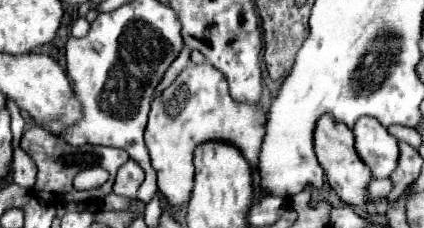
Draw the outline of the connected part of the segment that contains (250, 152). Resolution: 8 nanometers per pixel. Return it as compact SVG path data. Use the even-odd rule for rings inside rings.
M208 61L200 65L188 63L174 83L152 101L146 125L146 145L150 151L152 167L158 175L158 189L170 205L184 205L194 187L192 153L204 141L220 139L234 143L248 163L258 163L258 149L262 145L266 113L254 103L236 103L228 93L226 77Z

